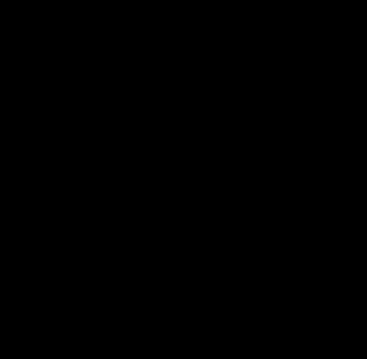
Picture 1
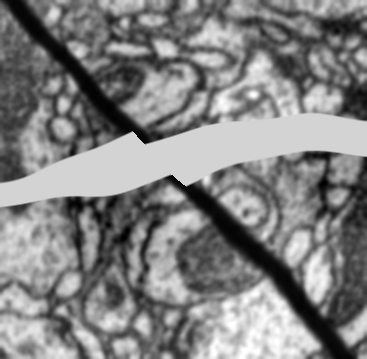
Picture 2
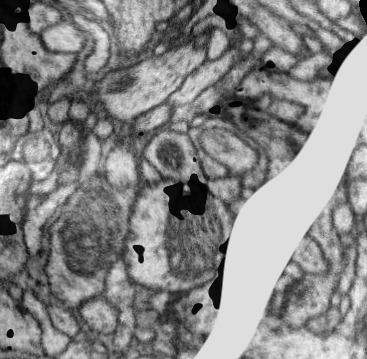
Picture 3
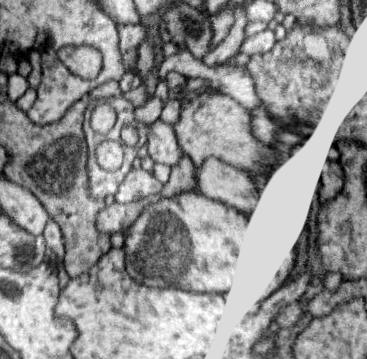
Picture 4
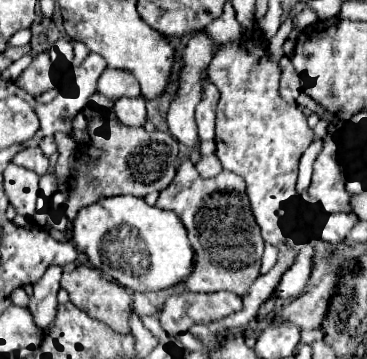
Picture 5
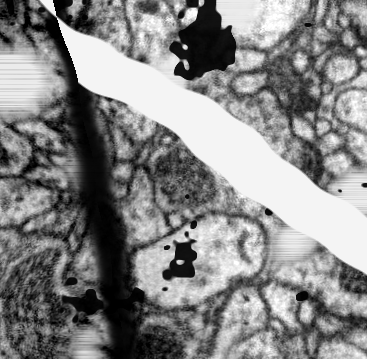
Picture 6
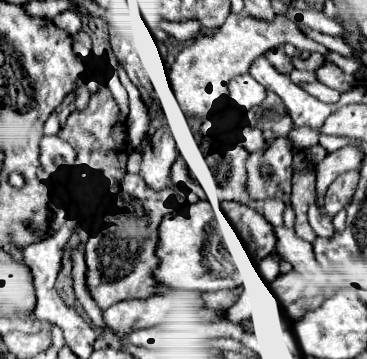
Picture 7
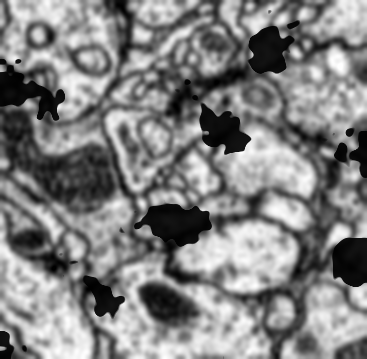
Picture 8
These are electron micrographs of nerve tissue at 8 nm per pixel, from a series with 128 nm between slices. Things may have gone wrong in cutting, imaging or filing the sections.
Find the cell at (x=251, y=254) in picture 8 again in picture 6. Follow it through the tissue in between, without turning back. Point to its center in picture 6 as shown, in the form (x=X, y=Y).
(x=217, y=251)

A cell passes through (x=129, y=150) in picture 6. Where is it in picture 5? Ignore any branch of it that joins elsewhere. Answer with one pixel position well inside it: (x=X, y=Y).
(x=206, y=113)

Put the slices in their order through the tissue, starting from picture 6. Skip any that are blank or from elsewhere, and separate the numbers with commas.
6, 5, 7, 3, 2, 4, 8

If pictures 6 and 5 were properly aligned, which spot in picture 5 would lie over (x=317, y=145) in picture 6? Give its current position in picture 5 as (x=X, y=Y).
(x=44, y=158)

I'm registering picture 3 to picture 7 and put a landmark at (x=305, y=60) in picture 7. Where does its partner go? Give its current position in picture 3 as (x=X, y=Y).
(x=274, y=38)

